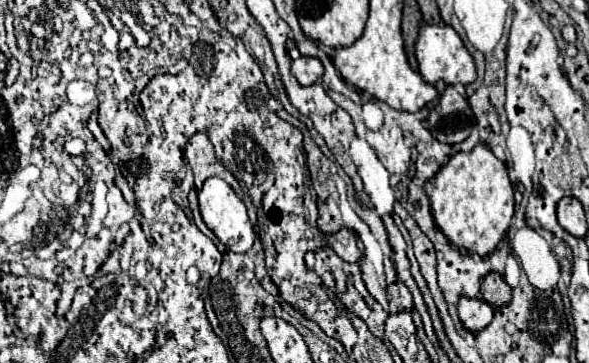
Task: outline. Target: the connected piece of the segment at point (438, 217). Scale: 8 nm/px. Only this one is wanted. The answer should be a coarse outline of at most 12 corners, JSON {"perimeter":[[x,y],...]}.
{"perimeter":[[487,145],[425,183],[435,223],[485,257],[505,239],[513,185]]}

